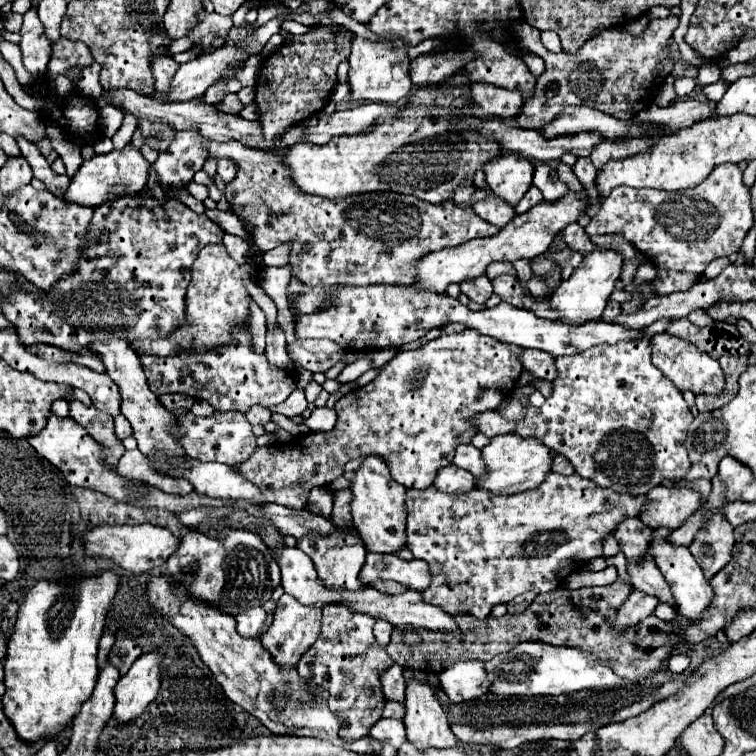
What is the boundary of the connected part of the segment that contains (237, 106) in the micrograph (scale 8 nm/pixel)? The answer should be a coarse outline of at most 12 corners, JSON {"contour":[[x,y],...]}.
{"contour":[[234,93],[224,99],[224,113],[240,115],[244,105]]}

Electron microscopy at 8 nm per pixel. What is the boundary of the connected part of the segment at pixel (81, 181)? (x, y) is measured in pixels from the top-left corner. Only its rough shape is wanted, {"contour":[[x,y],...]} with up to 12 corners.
{"contour":[[132,145],[84,161],[64,201],[94,209],[146,187],[150,163]]}

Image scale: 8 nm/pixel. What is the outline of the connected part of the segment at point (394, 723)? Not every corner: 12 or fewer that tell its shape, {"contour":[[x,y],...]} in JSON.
{"contour":[[380,719],[370,737],[398,749],[406,741],[400,719]]}

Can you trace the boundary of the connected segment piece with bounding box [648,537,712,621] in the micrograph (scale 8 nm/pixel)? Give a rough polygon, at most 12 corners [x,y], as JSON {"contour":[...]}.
{"contour":[[654,537],[648,555],[678,615],[696,621],[712,587],[686,547]]}

